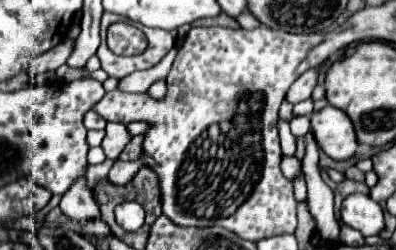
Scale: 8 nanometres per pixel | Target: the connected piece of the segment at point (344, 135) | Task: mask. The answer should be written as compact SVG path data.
M330 105L314 111L310 117L310 131L318 147L336 161L350 159L356 153L358 141L354 135L354 127L344 111L338 111Z

